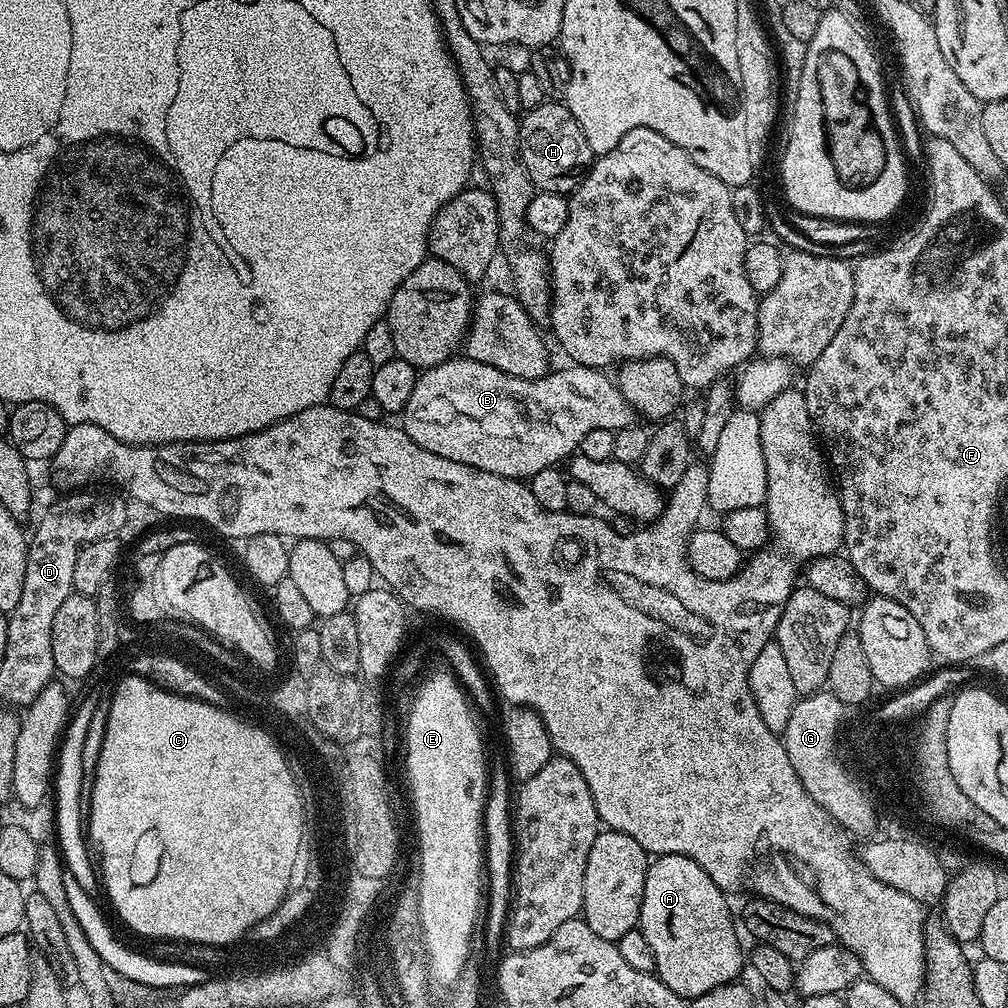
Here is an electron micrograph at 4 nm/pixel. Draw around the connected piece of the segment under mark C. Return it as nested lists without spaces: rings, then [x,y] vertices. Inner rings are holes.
[[[129,674],[117,688],[111,689],[112,701],[110,702],[110,714],[106,722],[106,734],[102,738],[102,750],[98,758],[98,766],[96,767],[96,777],[94,778],[94,786],[92,787],[92,803],[86,813],[86,828],[90,833],[91,843],[100,851],[100,860],[98,856],[98,868],[102,873],[102,888],[108,891],[108,900],[116,907],[116,912],[143,938],[159,938],[162,940],[193,940],[199,944],[214,944],[217,946],[225,946],[224,944],[232,944],[236,939],[247,937],[247,928],[254,926],[255,920],[260,920],[260,916],[264,916],[264,912],[272,912],[272,908],[276,908],[276,900],[280,900],[280,892],[284,892],[284,884],[288,884],[288,872],[292,872],[292,859],[296,856],[298,849],[305,843],[304,840],[304,814],[306,815],[306,807],[304,800],[300,794],[300,788],[296,783],[296,776],[292,772],[292,765],[289,757],[286,755],[285,749],[280,748],[272,741],[272,736],[268,732],[263,732],[262,727],[253,724],[251,728],[246,726],[248,720],[240,718],[237,720],[234,716],[227,716],[224,712],[217,708],[217,705],[207,704],[205,708],[196,708],[196,700],[192,700],[188,696],[175,696],[174,693],[166,691],[164,688],[156,690],[147,689],[148,682],[135,674]]]

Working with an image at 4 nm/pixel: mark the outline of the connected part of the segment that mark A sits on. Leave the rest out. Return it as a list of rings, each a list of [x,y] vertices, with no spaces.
[[[656,856],[649,863],[638,927],[646,942],[650,942],[656,963],[655,975],[670,986],[674,994],[683,996],[685,1001],[691,1002],[718,986],[733,983],[745,971],[746,956],[740,953],[740,940],[736,937],[736,924],[732,921],[728,900],[729,897],[714,882],[714,878],[710,878],[710,874],[706,874],[706,870],[702,870],[702,866],[698,866],[698,862],[689,856]]]

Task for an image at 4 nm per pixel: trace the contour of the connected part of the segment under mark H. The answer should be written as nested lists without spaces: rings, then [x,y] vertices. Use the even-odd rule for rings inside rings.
[[[545,102],[527,109],[519,117],[519,123],[521,160],[535,187],[542,192],[573,192],[591,168],[594,154],[567,103]]]

